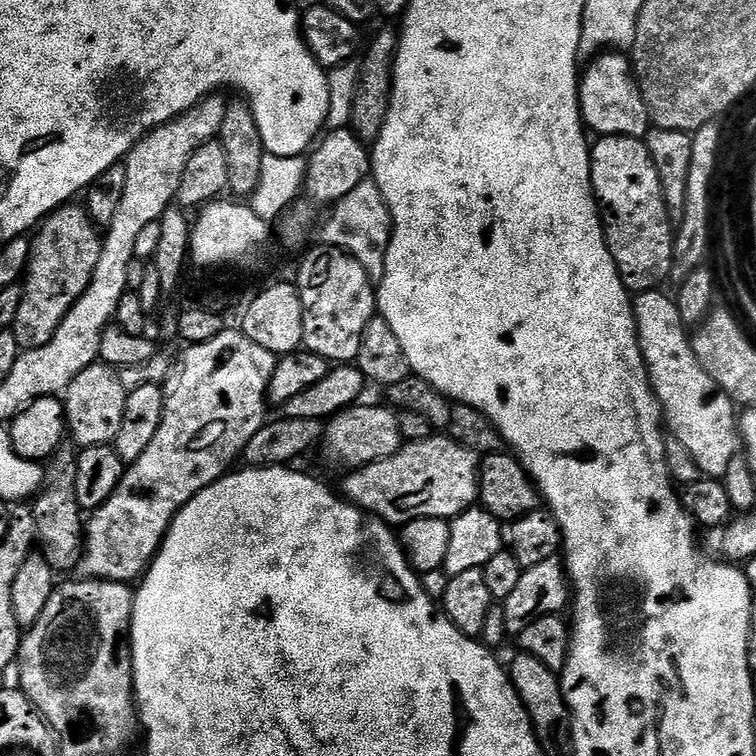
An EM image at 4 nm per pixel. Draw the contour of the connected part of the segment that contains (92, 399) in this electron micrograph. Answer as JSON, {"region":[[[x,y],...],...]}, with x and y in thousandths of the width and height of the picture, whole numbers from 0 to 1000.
{"region":[[[128,479],[114,484],[82,521],[89,575],[107,594],[148,587],[161,563],[161,548],[167,548],[169,521],[171,515],[161,511],[157,491],[147,481]]]}

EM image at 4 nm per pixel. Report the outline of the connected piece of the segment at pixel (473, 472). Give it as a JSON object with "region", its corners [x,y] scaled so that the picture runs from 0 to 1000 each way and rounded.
{"region":[[[574,574],[562,582],[536,586],[526,601],[480,614],[462,626],[455,635],[454,660],[503,684],[515,696],[533,696],[553,685],[597,689],[632,661],[635,620],[631,599],[593,574]]]}

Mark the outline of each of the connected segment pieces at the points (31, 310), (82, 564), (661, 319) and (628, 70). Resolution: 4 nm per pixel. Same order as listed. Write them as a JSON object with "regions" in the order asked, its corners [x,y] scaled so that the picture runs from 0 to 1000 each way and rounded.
{"regions":[[[[91,267],[66,282],[57,295],[46,303],[40,319],[41,328],[34,364],[29,370],[32,382],[29,399],[24,399],[24,415],[13,435],[19,447],[24,447],[24,458],[28,463],[61,458],[61,452],[66,452],[66,447],[71,447],[82,421],[87,421],[87,415],[101,403],[103,394],[116,382],[119,368],[124,368],[124,352],[130,352],[135,307],[127,292],[116,284],[107,271],[104,275],[101,267]]],[[[298,437],[288,442],[288,447],[278,447],[278,452],[257,455],[242,463],[238,493],[233,504],[230,497],[220,513],[214,563],[209,563],[209,574],[198,579],[198,590],[193,590],[188,606],[165,618],[164,631],[147,659],[115,684],[111,734],[103,747],[107,763],[149,767],[157,772],[184,769],[212,729],[212,718],[217,716],[217,708],[222,705],[230,684],[269,646],[276,646],[283,636],[299,628],[311,615],[307,612],[319,607],[331,579],[336,579],[336,574],[341,574],[341,569],[352,560],[349,540],[357,500],[365,493],[368,475],[361,466],[347,463],[341,452],[331,452],[320,437]]],[[[873,384],[849,386],[839,397],[841,440],[852,483],[857,485],[857,499],[873,529],[882,570],[913,595],[913,606],[918,606],[933,631],[956,632],[980,591],[976,540],[968,525],[934,495],[929,479],[923,479],[911,435],[897,415],[893,396],[876,388]]],[[[815,66],[787,75],[767,101],[767,151],[779,171],[794,180],[856,181],[860,173],[857,143],[841,110],[835,78]]]]}

